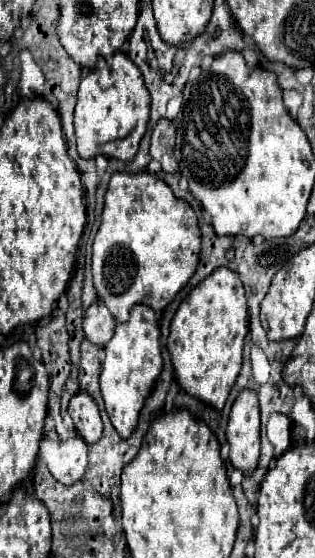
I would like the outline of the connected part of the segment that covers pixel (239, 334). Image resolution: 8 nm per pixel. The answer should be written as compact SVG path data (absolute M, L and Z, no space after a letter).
M220 267L192 289L172 319L168 351L178 385L210 407L222 409L240 373L246 333L248 307L242 281L234 271Z

